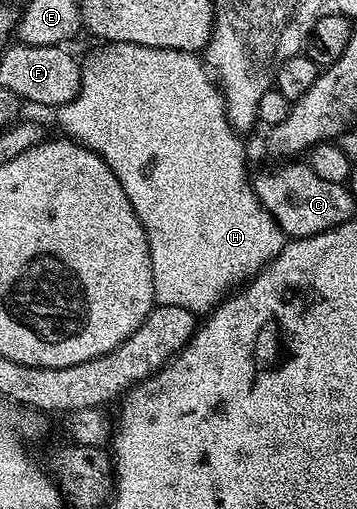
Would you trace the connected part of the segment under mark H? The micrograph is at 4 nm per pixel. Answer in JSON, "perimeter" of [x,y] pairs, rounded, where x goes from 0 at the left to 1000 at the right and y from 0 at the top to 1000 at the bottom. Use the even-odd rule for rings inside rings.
{"perimeter":[[[308,83],[280,94],[286,98],[244,108],[227,122],[227,171],[216,187],[188,204],[157,210],[160,240],[171,246],[168,261],[280,306],[300,330],[322,338],[333,361],[345,361],[345,377],[356,377],[356,393],[367,393],[367,409],[378,409],[378,424],[389,424],[389,440],[401,440],[401,456],[417,473],[431,595],[443,601],[524,605],[555,621],[571,619],[597,603],[616,601],[633,580],[695,556],[751,515],[782,503],[787,491],[776,475],[782,468],[804,464],[734,409],[709,377],[700,336],[686,336],[686,287],[664,273],[672,271],[667,257],[655,255],[636,236],[630,193],[571,120],[549,104],[490,94],[412,94],[353,83]]]}

